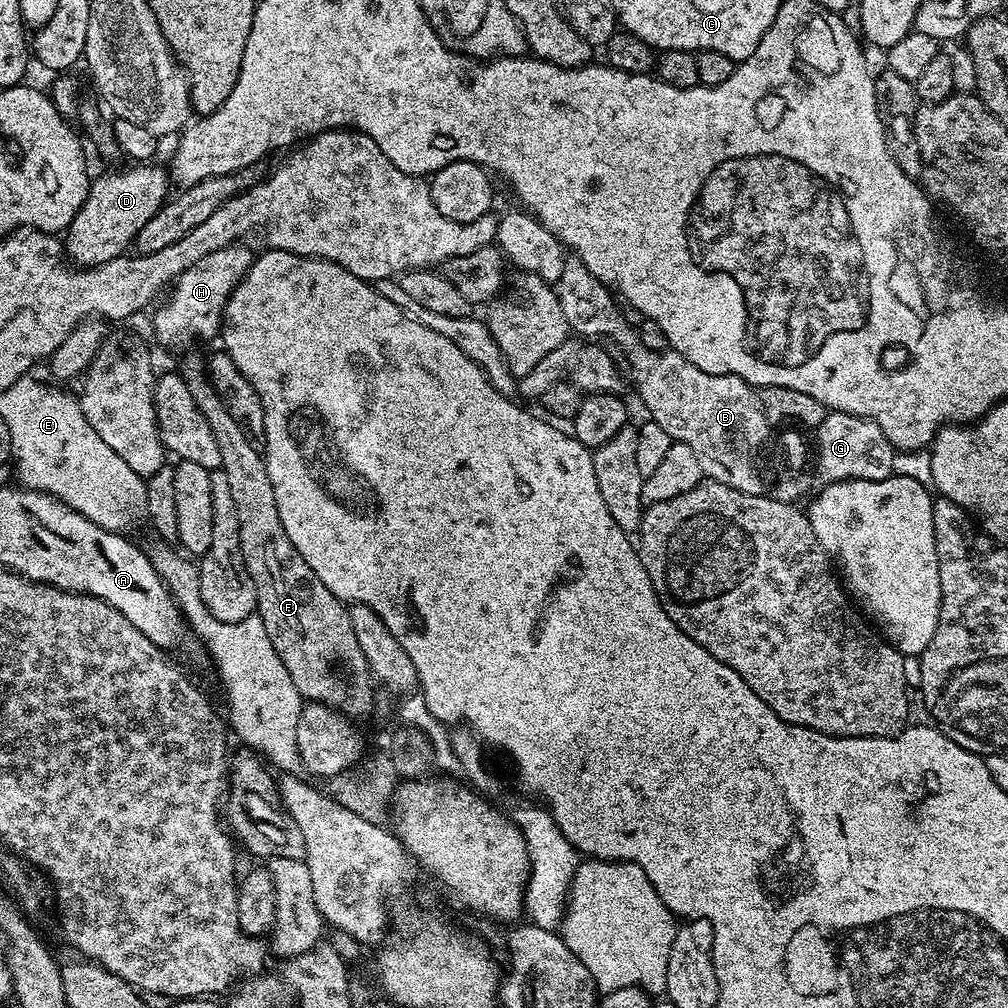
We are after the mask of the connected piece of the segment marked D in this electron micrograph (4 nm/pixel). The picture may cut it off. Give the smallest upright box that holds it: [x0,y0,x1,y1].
[66,166,170,268]

